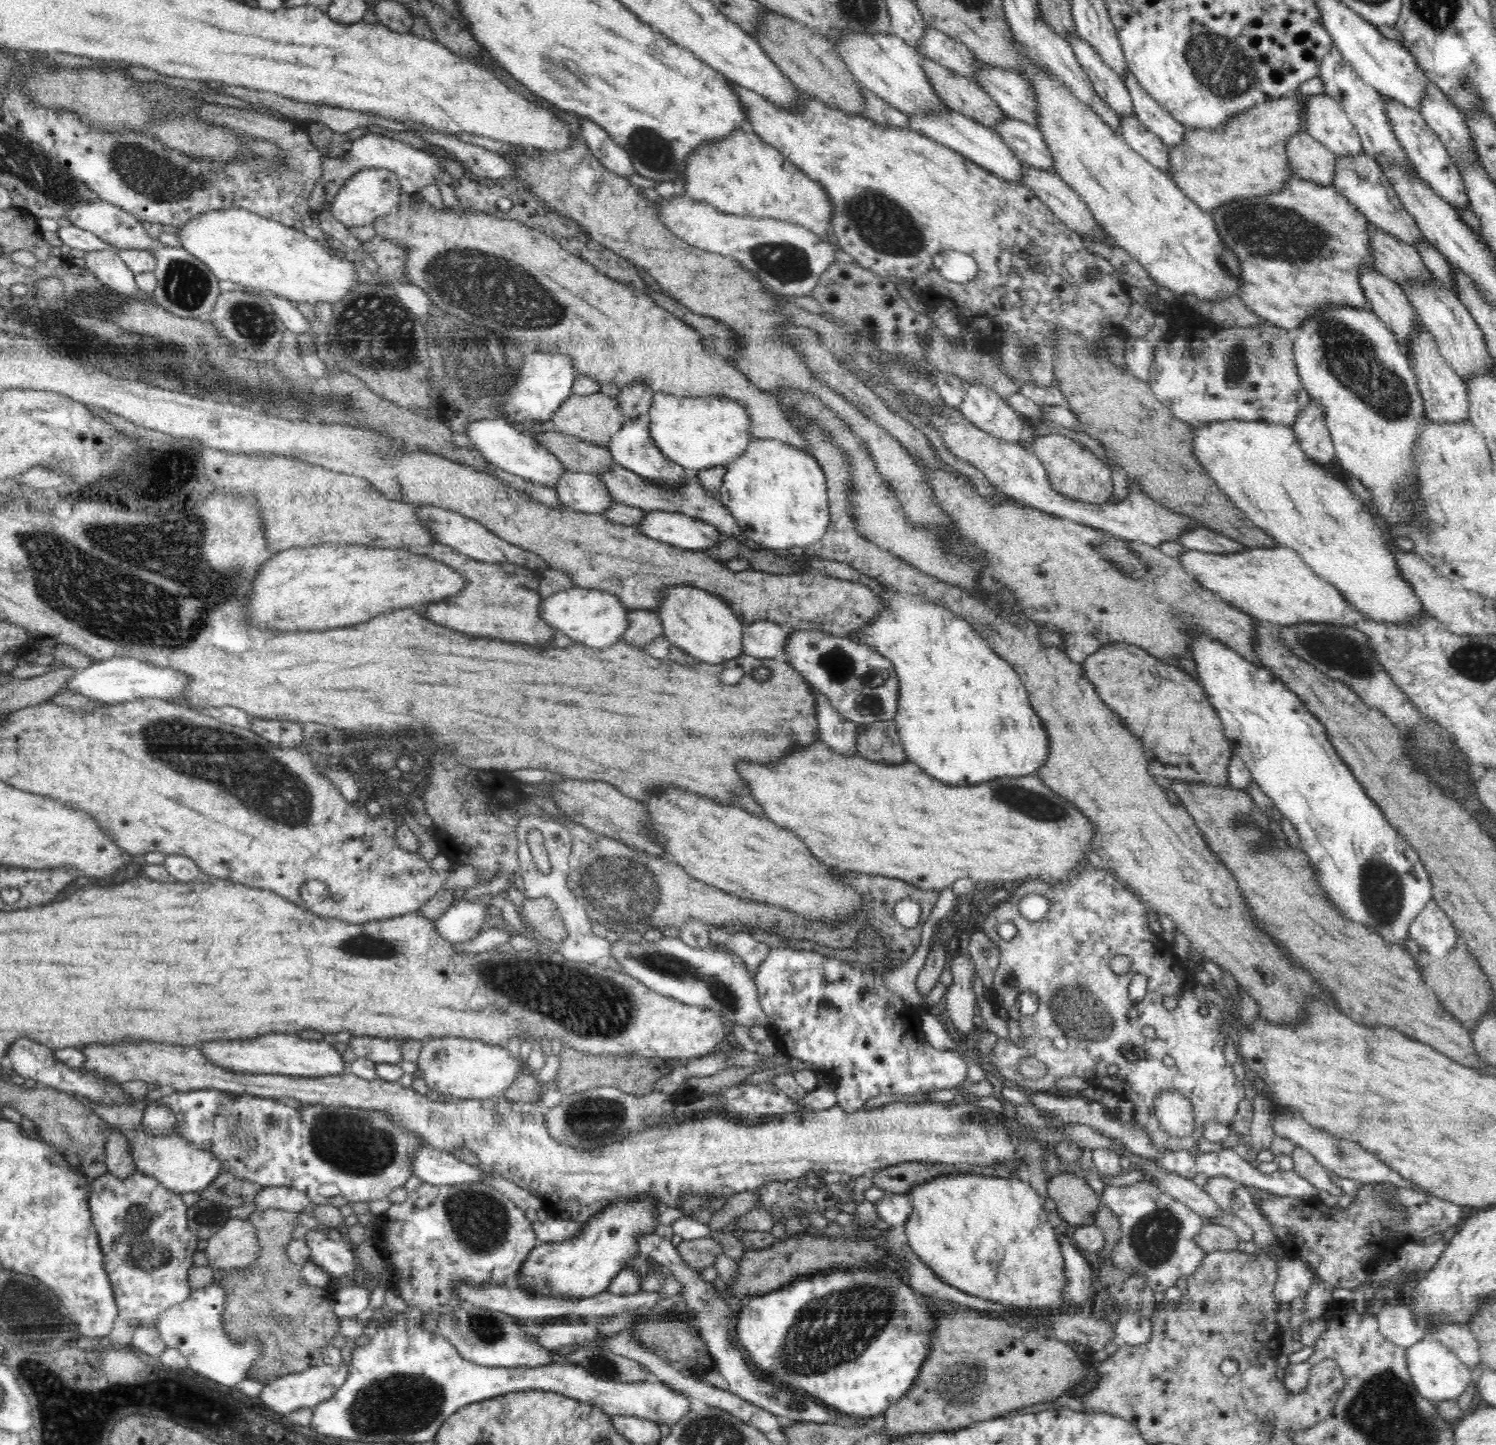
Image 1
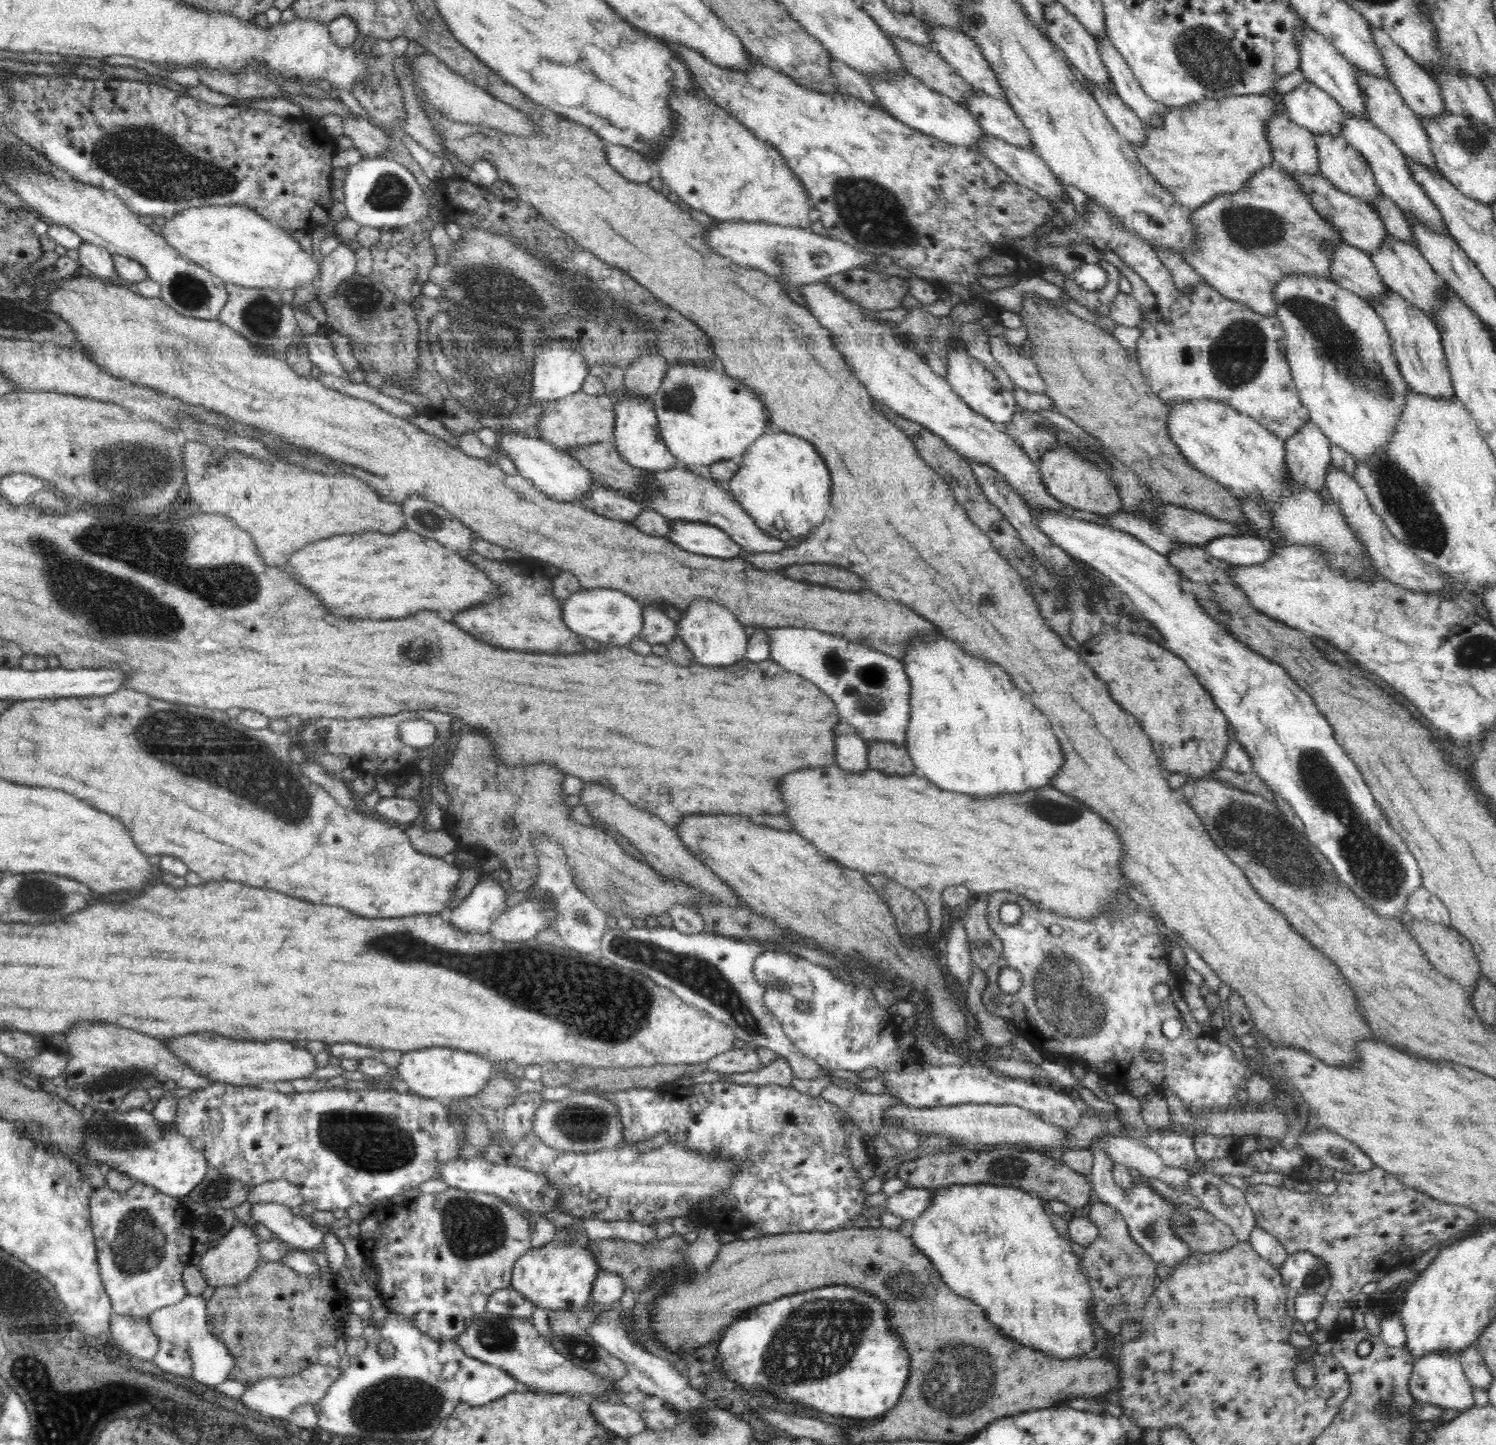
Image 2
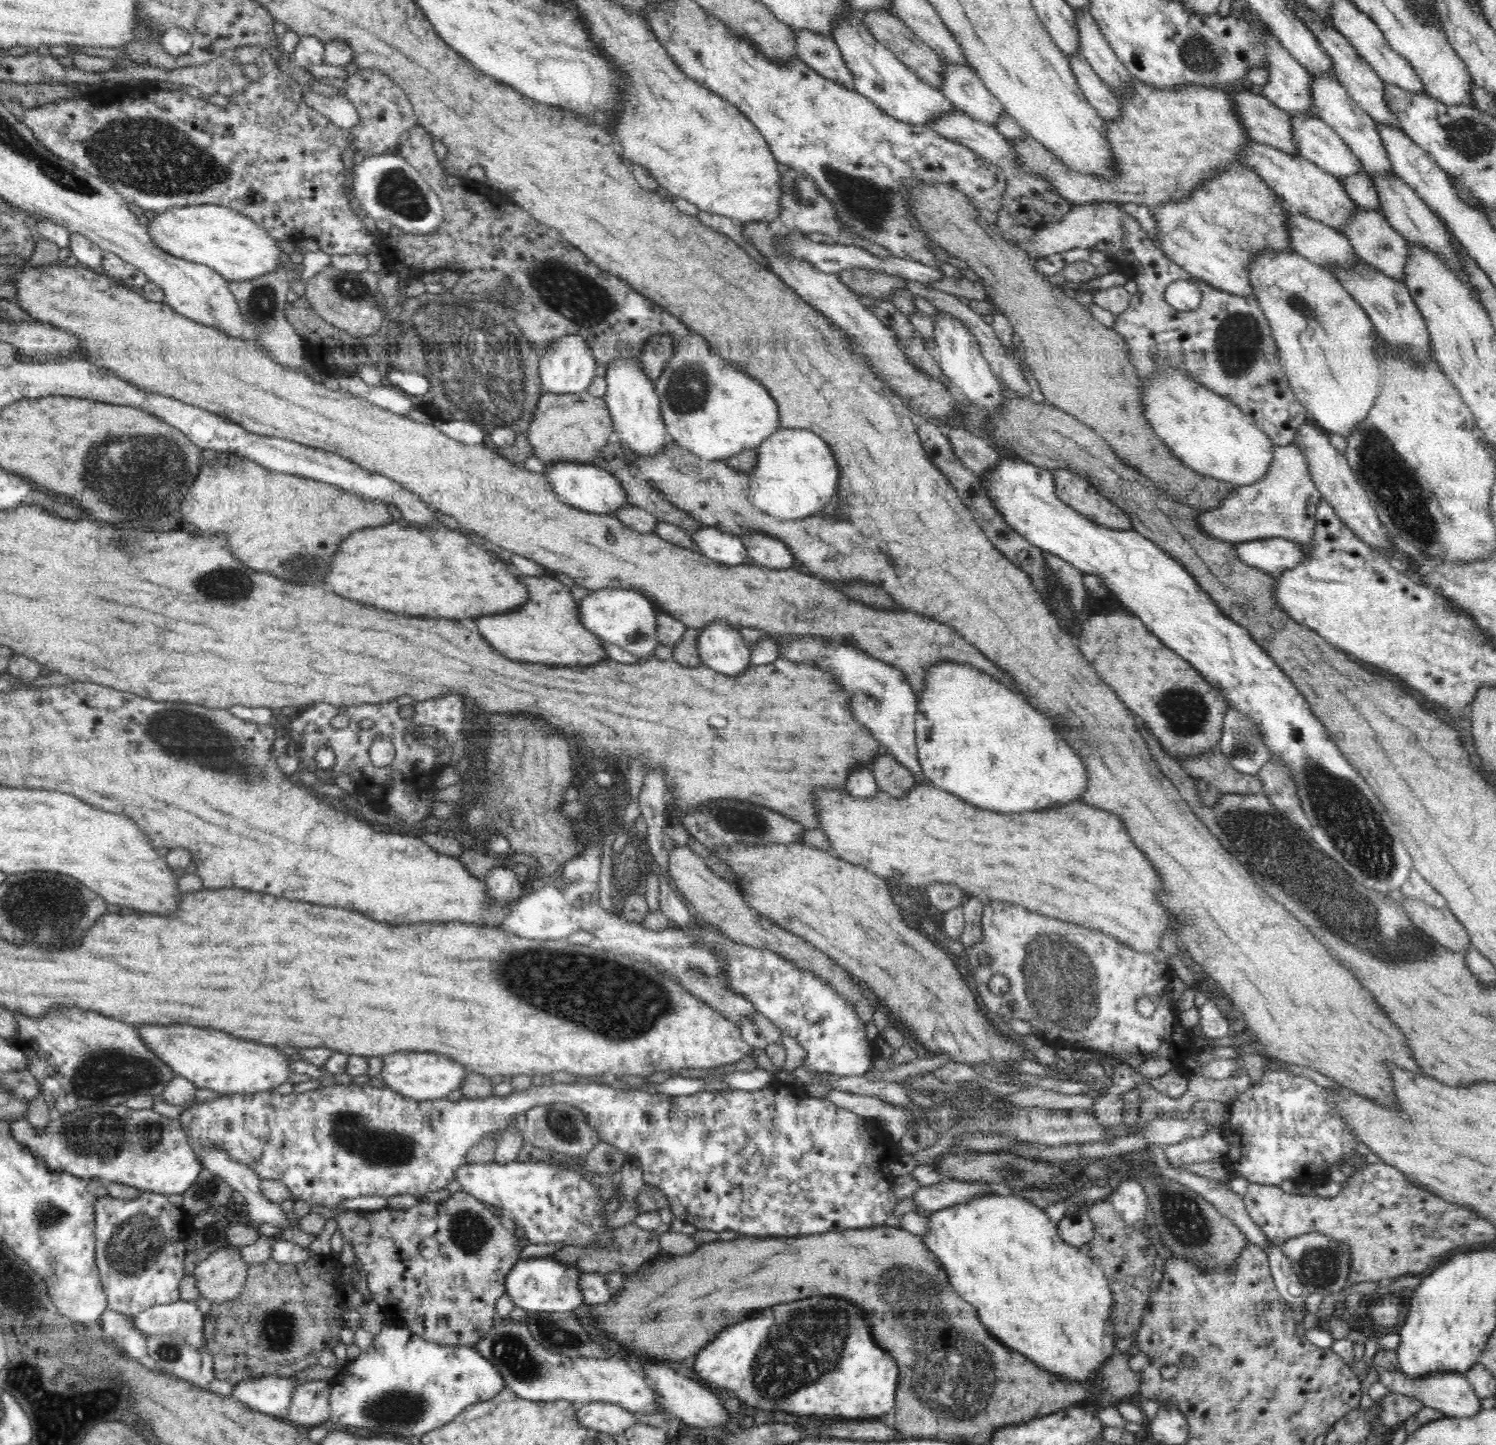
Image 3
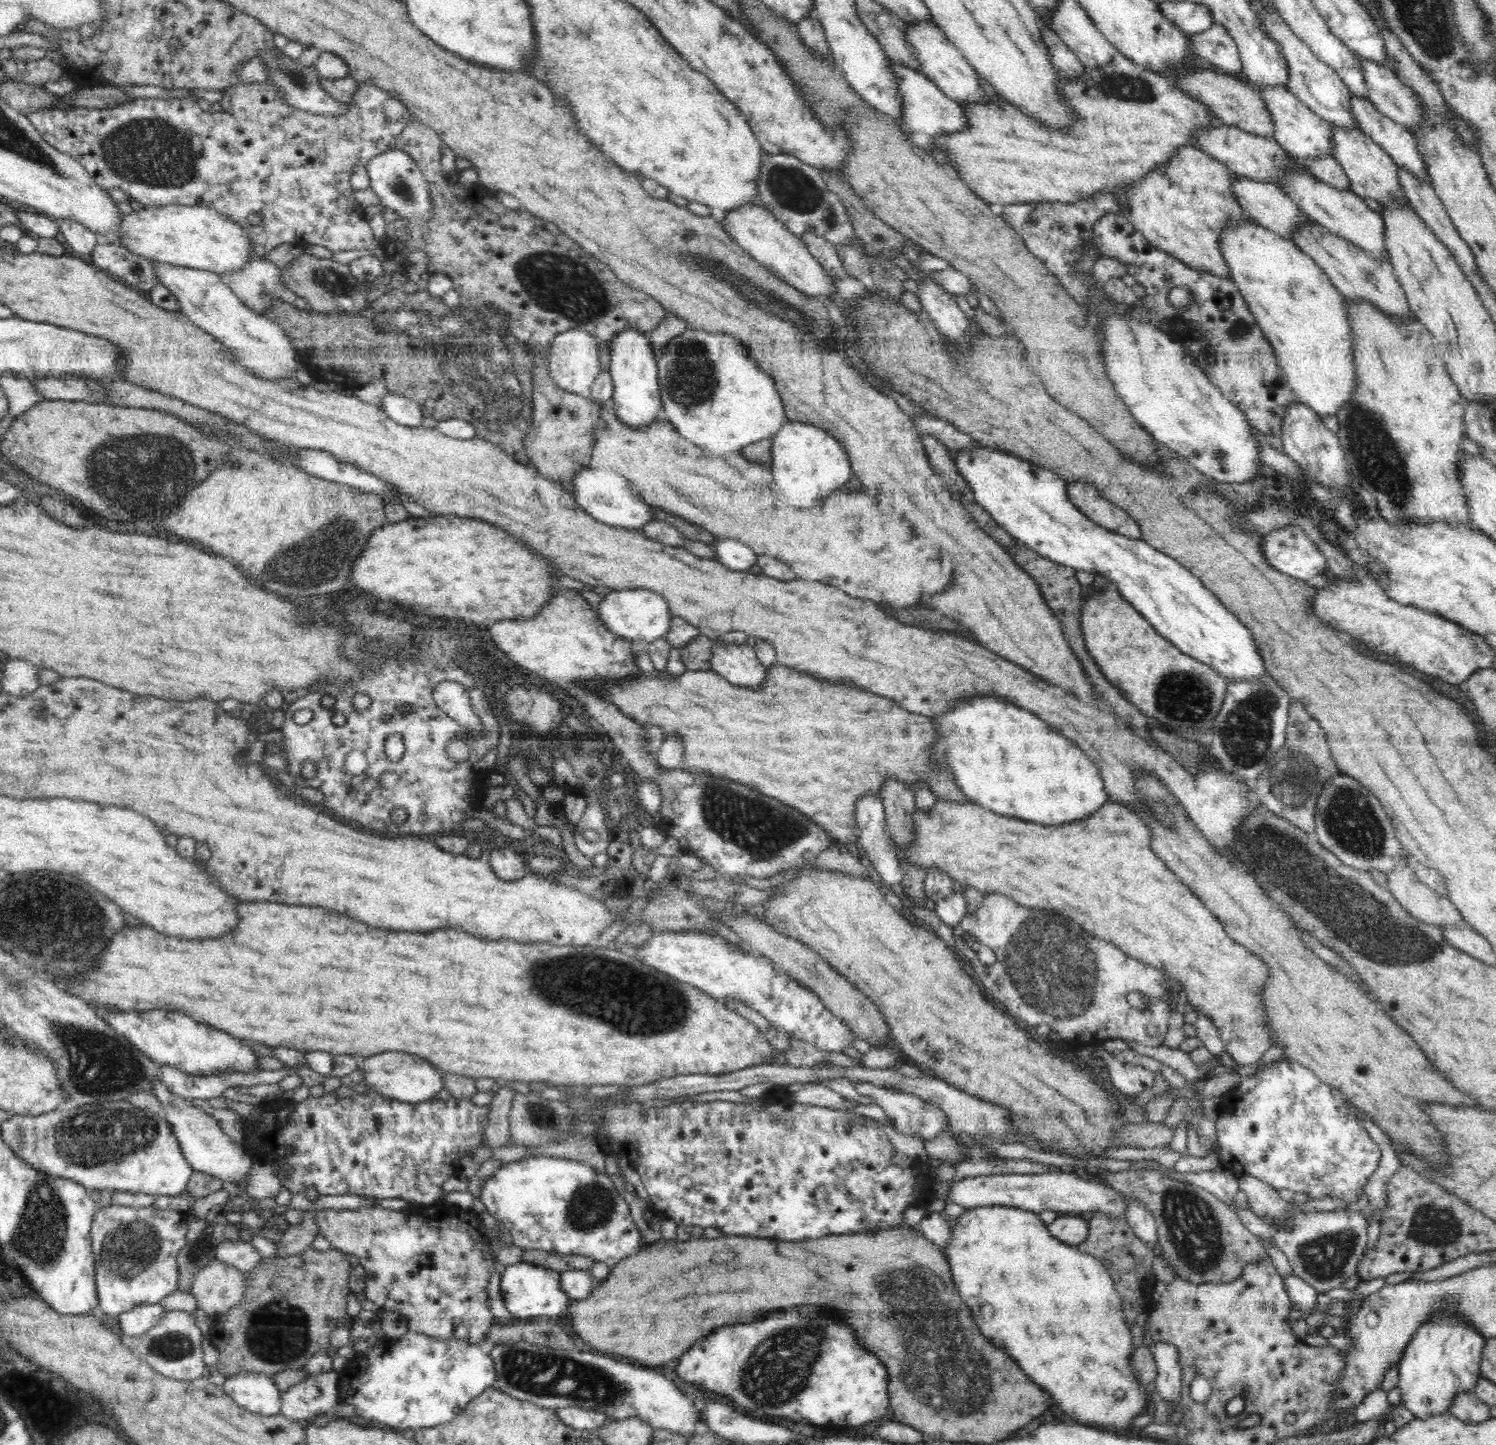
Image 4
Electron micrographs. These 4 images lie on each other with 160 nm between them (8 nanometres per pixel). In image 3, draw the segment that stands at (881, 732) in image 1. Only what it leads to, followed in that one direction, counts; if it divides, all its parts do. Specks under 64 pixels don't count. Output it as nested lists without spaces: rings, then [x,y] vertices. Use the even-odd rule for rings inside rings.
[[[880,753],[871,764],[878,788],[890,796],[904,796],[917,782],[914,773],[888,753]]]

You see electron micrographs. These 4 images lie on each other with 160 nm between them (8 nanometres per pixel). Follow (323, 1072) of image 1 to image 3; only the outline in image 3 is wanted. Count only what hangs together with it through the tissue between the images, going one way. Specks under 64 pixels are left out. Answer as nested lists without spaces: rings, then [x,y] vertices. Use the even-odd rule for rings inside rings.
[[[140,1026],[138,1033],[142,1041],[151,1051],[177,1074],[191,1080],[197,1088],[209,1088],[222,1095],[257,1093],[270,1091],[290,1078],[290,1058],[275,1046],[254,1044],[246,1040],[232,1038],[226,1032],[210,1030],[210,1028],[196,1028],[196,1026]]]

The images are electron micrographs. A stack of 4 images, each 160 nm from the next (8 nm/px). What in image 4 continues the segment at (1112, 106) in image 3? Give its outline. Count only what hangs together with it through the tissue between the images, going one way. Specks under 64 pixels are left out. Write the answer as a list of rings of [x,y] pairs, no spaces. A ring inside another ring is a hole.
[[[1043,26],[1040,31],[1042,31],[1042,39],[1048,47],[1052,65],[1058,71],[1059,76],[1063,78],[1080,78],[1084,74],[1082,61],[1054,31]]]

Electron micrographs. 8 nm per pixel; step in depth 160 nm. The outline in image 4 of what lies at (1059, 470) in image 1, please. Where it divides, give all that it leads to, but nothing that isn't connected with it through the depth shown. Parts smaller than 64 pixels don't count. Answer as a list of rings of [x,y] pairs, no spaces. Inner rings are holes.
[[[1068,482],[1067,497],[1090,520],[1128,538],[1140,539],[1141,530],[1138,523],[1127,514],[1123,507],[1115,505],[1112,499],[1105,497],[1092,485],[1086,483]]]

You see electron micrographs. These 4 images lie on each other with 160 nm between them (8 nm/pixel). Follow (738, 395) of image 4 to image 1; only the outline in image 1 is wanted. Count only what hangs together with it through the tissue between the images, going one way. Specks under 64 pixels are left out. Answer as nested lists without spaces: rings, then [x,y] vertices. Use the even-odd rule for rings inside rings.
[[[657,391],[648,415],[653,443],[666,458],[689,472],[727,465],[740,456],[752,440],[749,414],[740,404],[724,398],[680,398]]]

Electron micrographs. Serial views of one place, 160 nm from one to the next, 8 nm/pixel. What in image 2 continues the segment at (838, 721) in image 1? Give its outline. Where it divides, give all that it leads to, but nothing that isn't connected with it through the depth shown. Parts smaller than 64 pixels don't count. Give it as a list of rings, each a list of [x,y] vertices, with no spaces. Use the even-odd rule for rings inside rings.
[[[844,720],[834,728],[836,736],[836,764],[842,770],[862,772],[868,770],[868,748],[866,742],[858,736],[856,729]]]

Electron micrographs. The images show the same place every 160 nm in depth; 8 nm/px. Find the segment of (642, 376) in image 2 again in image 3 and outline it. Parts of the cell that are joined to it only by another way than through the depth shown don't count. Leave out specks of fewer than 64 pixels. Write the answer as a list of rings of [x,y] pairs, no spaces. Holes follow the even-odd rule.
[[[660,334],[651,337],[640,353],[643,371],[652,383],[664,372],[666,362],[672,358],[675,340],[670,335]]]

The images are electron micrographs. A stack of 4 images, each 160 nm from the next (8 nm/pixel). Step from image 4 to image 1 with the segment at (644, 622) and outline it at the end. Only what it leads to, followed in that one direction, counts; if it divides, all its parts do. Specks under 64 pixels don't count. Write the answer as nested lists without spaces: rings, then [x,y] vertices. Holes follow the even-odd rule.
[[[572,587],[543,599],[539,606],[539,617],[548,626],[570,636],[574,642],[601,649],[621,640],[628,626],[629,611],[613,594],[603,590]]]

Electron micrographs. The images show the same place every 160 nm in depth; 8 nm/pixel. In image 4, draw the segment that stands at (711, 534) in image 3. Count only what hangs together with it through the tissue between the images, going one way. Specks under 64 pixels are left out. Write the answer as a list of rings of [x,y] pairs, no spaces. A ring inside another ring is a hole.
[[[716,538],[711,544],[715,550],[715,558],[733,571],[748,570],[757,562],[757,554],[746,544],[732,538]]]

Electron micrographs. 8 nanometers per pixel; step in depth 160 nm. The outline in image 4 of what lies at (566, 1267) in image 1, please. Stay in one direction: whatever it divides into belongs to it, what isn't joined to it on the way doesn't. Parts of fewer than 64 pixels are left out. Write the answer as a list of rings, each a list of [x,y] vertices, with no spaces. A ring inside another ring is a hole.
[[[519,1263],[507,1266],[501,1272],[500,1288],[504,1304],[515,1322],[532,1321],[538,1318],[561,1319],[571,1299],[560,1285],[560,1273],[532,1263]]]

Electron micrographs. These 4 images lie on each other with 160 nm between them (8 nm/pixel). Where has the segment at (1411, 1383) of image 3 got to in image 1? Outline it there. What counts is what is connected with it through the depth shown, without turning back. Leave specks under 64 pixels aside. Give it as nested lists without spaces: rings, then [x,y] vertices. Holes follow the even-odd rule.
[[[1429,1337],[1405,1349],[1405,1361],[1420,1395],[1436,1403],[1457,1399],[1472,1382],[1471,1368],[1464,1365],[1445,1344]]]

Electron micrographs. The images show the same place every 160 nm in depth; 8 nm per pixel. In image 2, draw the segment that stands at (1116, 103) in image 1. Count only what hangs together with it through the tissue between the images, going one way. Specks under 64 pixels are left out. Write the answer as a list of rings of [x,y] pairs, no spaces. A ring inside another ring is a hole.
[[[1058,2],[1050,6],[1043,6],[1042,11],[1044,11],[1044,19],[1046,19],[1046,31],[1048,31],[1046,36],[1058,50],[1063,52],[1066,60],[1072,63],[1087,80],[1091,80],[1102,90],[1116,94],[1116,87],[1110,79],[1110,73],[1108,73],[1106,65],[1102,63],[1102,55],[1096,45],[1096,39],[1086,30],[1086,27],[1073,14],[1070,14],[1064,5]]]

